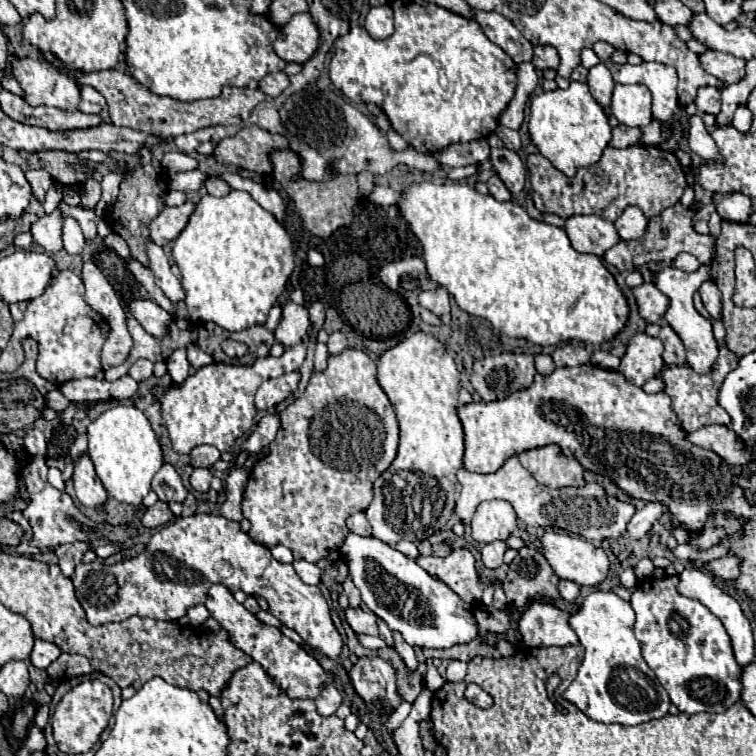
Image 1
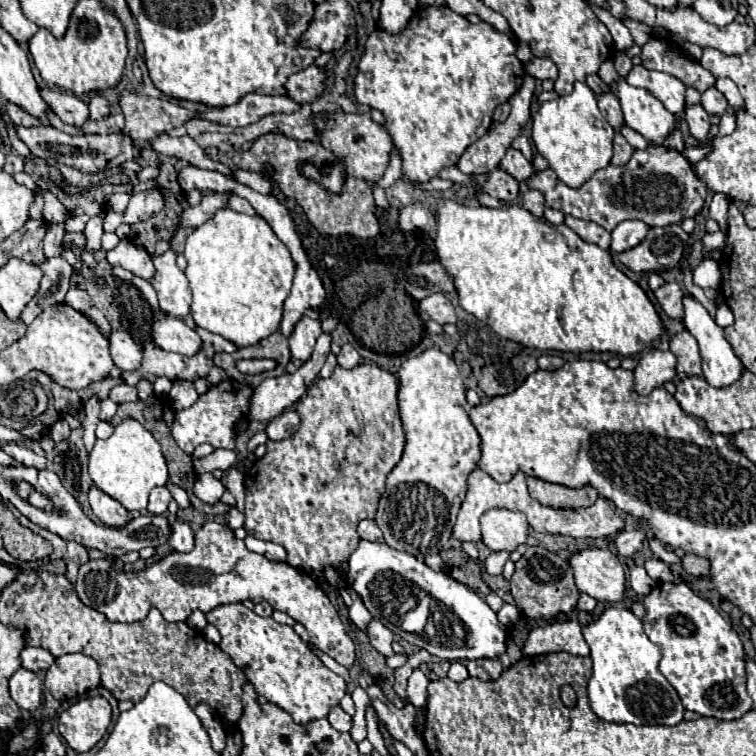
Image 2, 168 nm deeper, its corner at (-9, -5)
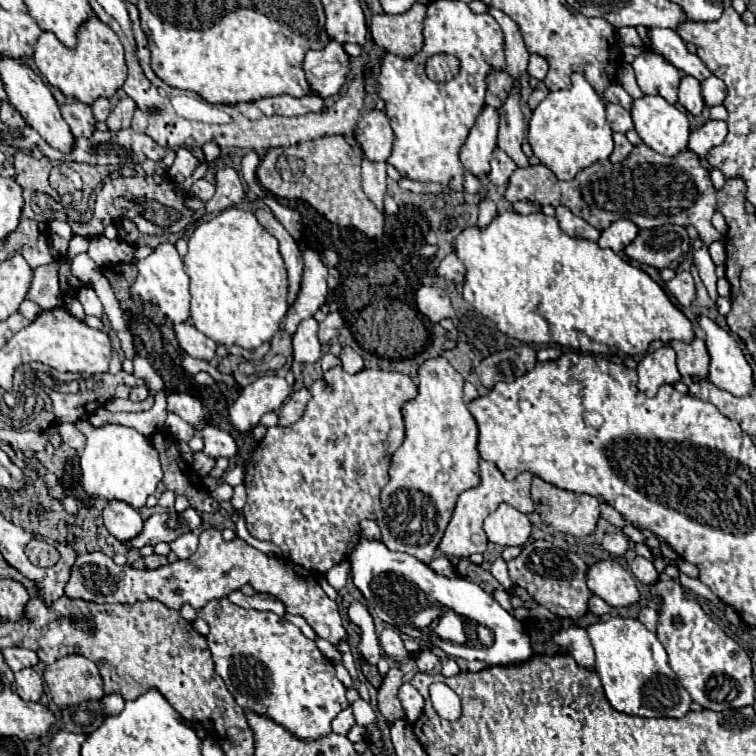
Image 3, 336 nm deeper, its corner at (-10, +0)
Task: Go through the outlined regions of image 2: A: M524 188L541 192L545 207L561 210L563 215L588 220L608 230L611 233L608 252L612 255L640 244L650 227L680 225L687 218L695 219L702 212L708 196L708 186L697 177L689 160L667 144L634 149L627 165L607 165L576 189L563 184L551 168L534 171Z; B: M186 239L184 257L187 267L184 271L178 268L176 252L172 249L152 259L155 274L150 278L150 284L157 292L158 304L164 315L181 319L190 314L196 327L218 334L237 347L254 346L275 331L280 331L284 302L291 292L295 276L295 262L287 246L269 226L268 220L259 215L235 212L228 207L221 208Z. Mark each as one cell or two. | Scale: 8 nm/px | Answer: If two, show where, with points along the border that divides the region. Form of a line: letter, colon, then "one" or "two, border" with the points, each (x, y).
A: two, border (650, 226), (640, 219), (624, 219), (610, 232)
B: two, border (184, 271), (191, 293), (190, 313)

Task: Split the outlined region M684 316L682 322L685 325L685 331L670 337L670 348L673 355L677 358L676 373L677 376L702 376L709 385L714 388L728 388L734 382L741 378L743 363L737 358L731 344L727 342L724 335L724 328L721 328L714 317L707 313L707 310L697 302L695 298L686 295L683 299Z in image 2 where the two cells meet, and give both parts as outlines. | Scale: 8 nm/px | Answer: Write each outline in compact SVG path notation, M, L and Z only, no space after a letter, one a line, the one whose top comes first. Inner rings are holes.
M686 295L683 299L684 316L682 322L685 329L697 339L700 348L700 355L702 359L702 377L707 380L709 385L714 388L728 388L734 382L741 378L743 371L743 363L737 358L735 351L731 348L731 344L727 342L724 335L724 328L721 328L716 322L714 317L707 313L707 310L697 302L695 298Z
M687 329L670 337L670 348L677 358L677 376L702 376L702 359L697 339Z

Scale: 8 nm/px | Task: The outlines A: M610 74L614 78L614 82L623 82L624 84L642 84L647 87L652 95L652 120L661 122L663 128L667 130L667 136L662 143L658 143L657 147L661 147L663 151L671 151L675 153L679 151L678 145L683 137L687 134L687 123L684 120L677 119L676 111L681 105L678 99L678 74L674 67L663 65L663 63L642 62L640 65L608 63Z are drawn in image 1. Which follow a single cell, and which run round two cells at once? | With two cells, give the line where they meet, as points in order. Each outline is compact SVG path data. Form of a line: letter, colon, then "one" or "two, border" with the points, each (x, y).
A: one

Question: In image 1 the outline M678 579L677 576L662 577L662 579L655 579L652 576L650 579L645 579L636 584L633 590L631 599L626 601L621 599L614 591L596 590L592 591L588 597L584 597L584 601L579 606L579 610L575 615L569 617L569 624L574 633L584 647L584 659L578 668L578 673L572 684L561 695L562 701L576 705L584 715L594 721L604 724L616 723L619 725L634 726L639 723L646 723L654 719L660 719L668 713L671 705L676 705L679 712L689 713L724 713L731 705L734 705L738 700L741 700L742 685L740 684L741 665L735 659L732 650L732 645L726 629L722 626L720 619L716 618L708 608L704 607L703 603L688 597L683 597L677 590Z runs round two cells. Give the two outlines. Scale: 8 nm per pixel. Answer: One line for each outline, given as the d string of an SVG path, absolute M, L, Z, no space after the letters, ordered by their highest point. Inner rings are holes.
M677 576L645 579L636 584L629 603L635 611L635 637L640 642L641 654L654 671L654 675L666 689L672 704L679 712L689 713L724 713L731 705L741 700L740 684L741 665L735 659L732 645L726 629L703 603L683 597L677 590Z
M592 591L579 606L575 615L569 617L569 624L584 647L584 659L572 684L561 695L562 701L576 705L584 715L604 724L634 726L654 719L660 719L673 705L666 689L648 667L641 654L640 642L635 637L635 611L629 601L621 599L614 591Z

